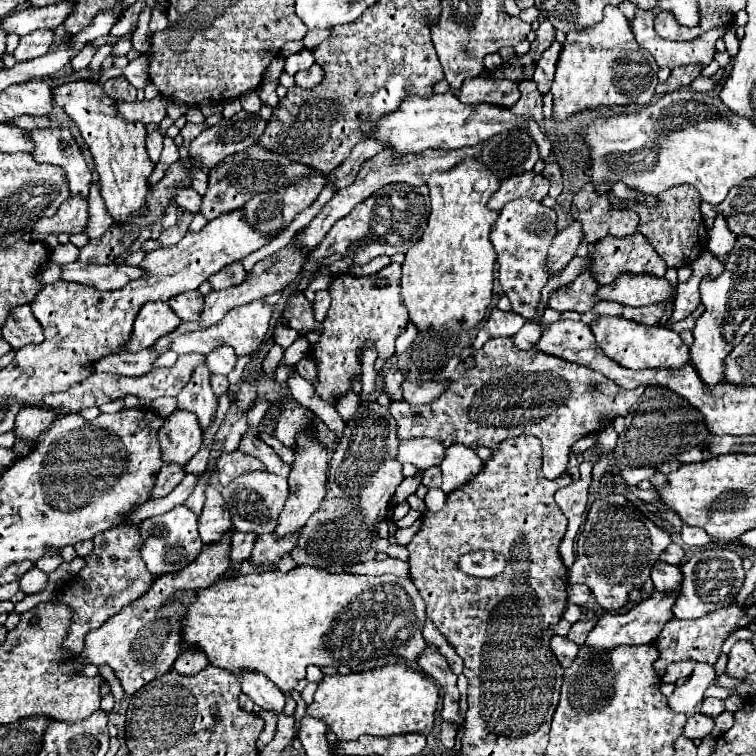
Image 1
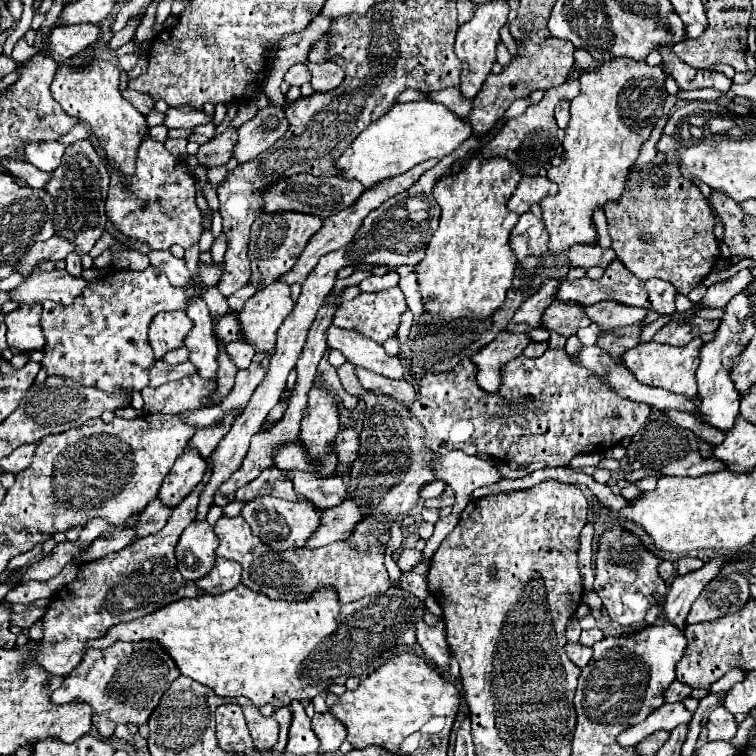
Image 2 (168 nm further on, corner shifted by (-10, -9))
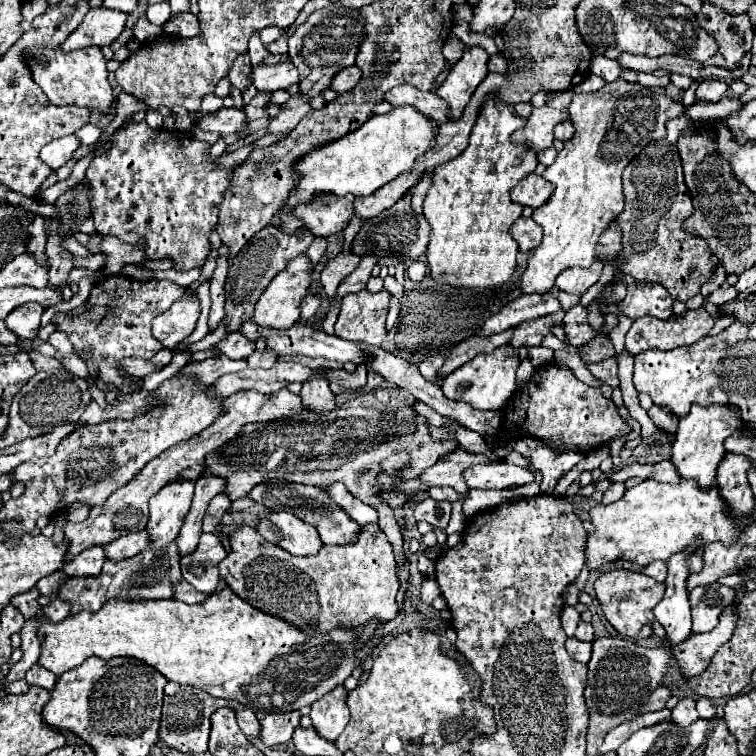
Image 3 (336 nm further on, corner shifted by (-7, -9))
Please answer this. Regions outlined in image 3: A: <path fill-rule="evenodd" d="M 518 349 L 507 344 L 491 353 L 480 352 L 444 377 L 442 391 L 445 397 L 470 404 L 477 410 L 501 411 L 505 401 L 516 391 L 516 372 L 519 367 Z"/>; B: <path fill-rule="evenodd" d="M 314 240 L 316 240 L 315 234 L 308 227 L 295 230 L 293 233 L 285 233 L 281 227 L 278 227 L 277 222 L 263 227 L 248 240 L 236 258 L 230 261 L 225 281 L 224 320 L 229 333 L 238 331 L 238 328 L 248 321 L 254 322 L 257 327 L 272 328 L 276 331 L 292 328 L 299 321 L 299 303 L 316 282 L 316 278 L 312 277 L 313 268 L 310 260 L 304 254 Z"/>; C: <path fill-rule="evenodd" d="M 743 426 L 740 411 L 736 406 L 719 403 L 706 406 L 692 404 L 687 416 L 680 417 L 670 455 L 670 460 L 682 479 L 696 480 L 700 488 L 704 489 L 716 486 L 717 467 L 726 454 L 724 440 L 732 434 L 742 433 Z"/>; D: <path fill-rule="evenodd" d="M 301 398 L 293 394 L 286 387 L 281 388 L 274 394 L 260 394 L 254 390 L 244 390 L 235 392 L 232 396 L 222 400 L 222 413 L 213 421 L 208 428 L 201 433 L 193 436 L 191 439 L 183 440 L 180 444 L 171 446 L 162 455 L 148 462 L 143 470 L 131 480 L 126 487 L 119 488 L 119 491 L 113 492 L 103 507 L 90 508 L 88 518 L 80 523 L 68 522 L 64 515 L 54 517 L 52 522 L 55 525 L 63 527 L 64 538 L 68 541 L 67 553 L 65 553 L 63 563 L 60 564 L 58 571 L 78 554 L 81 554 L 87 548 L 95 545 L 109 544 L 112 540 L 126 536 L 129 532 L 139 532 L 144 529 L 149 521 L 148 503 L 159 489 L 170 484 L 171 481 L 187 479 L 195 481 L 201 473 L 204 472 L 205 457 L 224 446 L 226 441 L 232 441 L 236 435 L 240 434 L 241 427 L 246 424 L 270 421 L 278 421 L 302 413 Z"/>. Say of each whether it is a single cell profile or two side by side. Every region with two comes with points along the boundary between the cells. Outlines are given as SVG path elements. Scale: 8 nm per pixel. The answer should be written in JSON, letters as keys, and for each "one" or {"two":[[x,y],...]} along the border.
{"A":"one","B":{"two":[[303,253],[294,257],[268,283],[254,303],[250,320]]},"C":"one","D":"one"}

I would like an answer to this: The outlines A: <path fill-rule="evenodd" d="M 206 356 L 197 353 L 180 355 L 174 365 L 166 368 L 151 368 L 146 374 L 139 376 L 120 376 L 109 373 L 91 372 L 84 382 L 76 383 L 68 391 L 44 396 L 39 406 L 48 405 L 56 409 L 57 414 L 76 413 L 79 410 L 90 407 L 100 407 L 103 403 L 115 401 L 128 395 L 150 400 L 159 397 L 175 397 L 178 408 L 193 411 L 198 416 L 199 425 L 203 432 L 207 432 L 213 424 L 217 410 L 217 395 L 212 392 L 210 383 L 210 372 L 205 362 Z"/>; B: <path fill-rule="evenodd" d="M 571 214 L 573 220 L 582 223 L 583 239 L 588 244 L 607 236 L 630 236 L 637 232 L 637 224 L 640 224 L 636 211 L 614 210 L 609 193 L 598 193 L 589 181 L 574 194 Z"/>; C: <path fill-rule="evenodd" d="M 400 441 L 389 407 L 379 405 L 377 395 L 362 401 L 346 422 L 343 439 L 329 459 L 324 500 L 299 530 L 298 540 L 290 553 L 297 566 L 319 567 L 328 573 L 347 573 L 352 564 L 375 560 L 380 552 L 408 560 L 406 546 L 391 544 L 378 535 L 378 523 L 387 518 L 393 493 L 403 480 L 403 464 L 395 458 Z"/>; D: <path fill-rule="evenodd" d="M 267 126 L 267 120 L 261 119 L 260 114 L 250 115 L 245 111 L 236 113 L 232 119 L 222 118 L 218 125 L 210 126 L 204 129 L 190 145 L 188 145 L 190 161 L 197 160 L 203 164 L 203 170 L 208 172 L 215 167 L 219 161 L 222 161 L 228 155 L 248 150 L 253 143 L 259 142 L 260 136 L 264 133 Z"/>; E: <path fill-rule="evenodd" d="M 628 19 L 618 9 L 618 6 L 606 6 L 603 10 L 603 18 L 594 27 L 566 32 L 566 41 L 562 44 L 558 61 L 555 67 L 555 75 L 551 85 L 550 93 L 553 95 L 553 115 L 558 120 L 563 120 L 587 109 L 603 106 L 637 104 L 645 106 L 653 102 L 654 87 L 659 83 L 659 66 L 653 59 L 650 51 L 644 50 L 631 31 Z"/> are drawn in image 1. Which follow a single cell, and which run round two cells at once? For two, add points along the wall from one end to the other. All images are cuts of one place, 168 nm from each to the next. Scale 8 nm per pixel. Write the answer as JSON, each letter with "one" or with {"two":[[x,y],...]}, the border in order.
{"A":{"two":[[204,362],[199,363],[192,370],[188,381],[175,397]]},"B":"one","C":"one","D":"one","E":"one"}

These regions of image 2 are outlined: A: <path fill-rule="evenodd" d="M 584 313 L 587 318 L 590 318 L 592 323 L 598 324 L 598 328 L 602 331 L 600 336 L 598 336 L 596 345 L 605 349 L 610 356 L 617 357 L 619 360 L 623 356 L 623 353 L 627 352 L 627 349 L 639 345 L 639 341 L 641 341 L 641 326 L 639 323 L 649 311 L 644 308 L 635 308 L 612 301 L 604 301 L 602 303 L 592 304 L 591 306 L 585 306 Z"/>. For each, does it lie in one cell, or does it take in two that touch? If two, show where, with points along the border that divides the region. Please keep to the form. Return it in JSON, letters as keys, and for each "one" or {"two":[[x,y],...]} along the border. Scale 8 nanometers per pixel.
{"A":{"two":[[638,323],[631,323],[602,333]]}}

